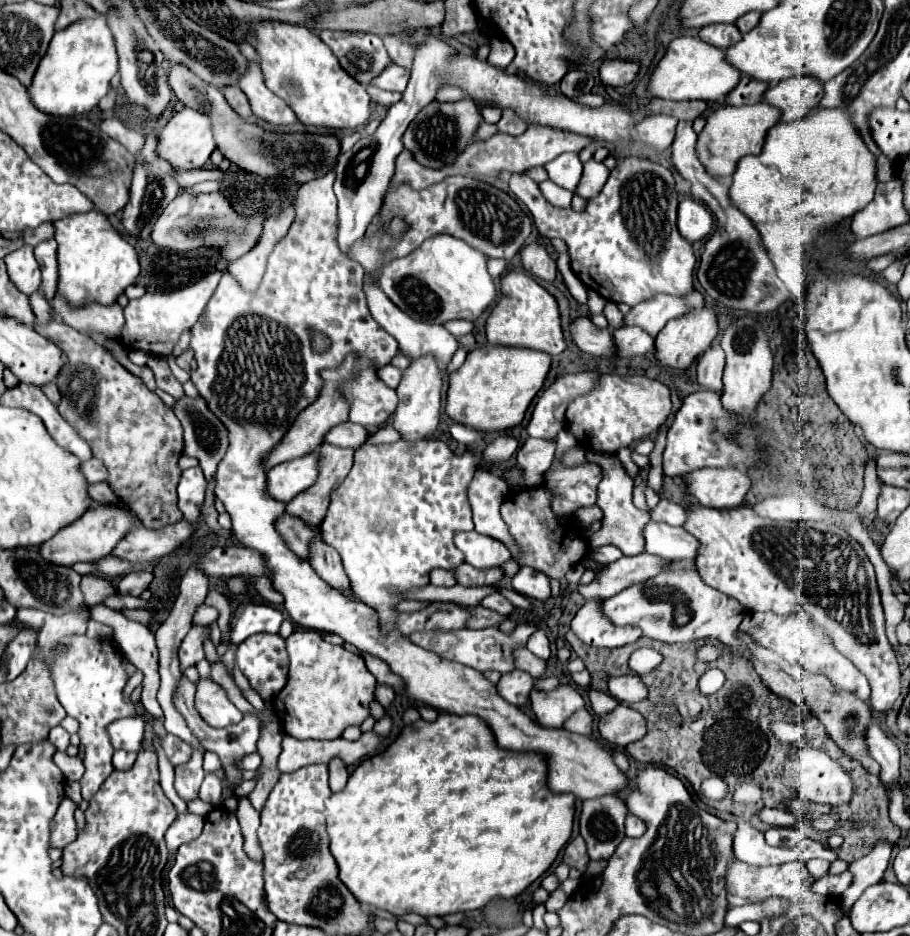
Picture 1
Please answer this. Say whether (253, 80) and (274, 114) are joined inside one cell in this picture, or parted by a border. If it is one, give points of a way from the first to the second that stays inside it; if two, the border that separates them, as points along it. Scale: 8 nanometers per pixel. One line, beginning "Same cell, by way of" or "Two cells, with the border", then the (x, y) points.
Same cell, by way of (257, 96)

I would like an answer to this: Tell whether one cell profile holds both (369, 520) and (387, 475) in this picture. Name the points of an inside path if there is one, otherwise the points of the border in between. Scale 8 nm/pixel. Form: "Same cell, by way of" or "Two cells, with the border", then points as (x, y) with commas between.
Same cell, by way of (379, 488)

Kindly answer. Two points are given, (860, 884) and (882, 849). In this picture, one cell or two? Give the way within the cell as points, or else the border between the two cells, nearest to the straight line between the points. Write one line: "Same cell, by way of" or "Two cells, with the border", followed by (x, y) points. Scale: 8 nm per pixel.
Same cell, by way of (881, 852)

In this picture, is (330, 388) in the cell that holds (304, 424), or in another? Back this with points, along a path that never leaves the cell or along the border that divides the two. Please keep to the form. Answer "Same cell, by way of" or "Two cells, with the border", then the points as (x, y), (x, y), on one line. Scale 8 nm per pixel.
Same cell, by way of (323, 412)

